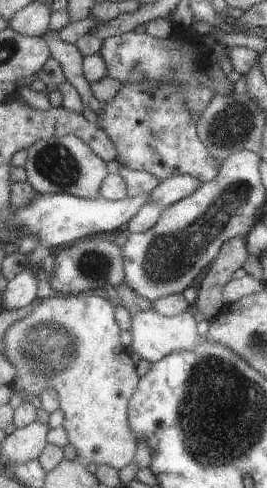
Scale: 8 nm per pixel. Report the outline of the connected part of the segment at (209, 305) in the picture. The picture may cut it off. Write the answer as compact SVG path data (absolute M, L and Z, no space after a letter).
M237 235L230 238L215 257L212 265L209 265L199 291L196 301L192 306L193 312L201 312L204 319L211 321L218 316L224 308L222 301L222 290L232 279L232 275L243 266L247 260L246 237Z

